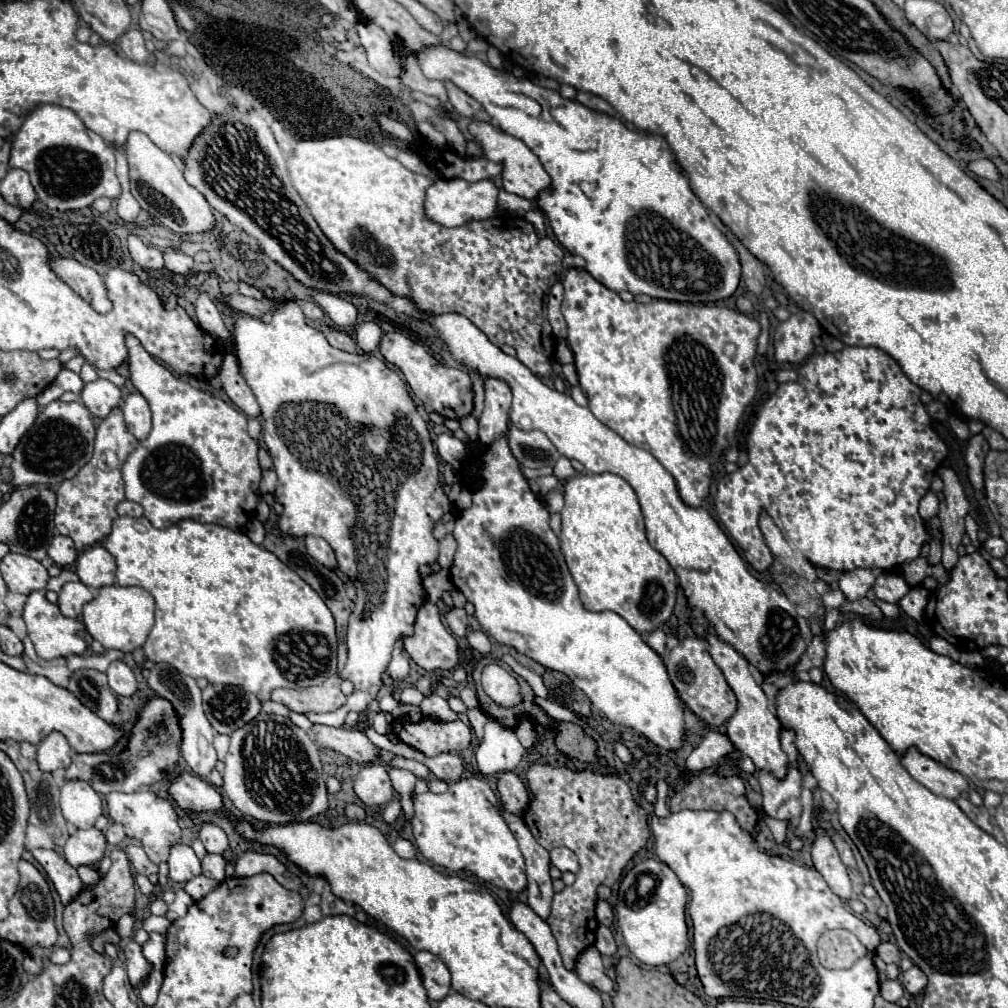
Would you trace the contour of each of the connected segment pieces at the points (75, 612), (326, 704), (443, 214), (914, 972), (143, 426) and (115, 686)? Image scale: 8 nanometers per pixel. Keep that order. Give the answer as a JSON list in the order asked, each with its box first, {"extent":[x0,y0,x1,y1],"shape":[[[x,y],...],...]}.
[{"extent":[58,583,92,617],"shape":[[[66,583],[58,593],[58,607],[66,617],[80,617],[84,603],[92,601],[92,591],[84,583]]]},{"extent":[272,675,346,713],"shape":[[[330,675],[318,687],[276,689],[272,691],[272,699],[296,713],[328,713],[338,709],[346,701],[346,695],[340,691],[340,677]]]},{"extent":[424,179,498,227],"shape":[[[438,179],[426,191],[424,213],[430,221],[442,227],[460,227],[468,221],[490,219],[496,215],[496,201],[498,201],[498,187],[492,181],[476,181],[468,183],[464,179]]]},{"extent":[902,965,928,995],"shape":[[[914,965],[912,969],[908,969],[908,971],[902,973],[902,985],[904,985],[904,989],[906,989],[910,995],[920,993],[920,991],[926,987],[926,983],[928,983],[928,977],[926,977],[916,965]]]},{"extent":[122,393,152,441],"shape":[[[130,393],[122,405],[122,411],[124,411],[128,431],[138,441],[144,439],[148,435],[148,431],[152,429],[152,417],[150,417],[150,407],[148,407],[146,399],[140,393]]]},{"extent":[106,661,138,697],"shape":[[[112,661],[106,675],[108,675],[108,685],[116,695],[130,697],[136,693],[136,689],[138,689],[136,677],[124,661]]]}]

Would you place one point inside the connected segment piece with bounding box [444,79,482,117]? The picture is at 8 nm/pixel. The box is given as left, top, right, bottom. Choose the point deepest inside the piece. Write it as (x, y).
(464, 104)

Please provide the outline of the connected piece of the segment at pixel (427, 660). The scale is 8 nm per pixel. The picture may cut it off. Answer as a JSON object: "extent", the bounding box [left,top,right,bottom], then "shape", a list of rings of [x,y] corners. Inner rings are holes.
{"extent":[404,603,462,671],"shape":[[[434,603],[420,607],[414,635],[404,639],[404,649],[414,663],[426,671],[460,667],[462,651],[456,637],[440,621],[440,609]]]}

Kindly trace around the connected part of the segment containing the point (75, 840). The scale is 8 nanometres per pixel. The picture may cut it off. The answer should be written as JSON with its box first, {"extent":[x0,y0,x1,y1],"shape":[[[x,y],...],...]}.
{"extent":[64,829,106,867],"shape":[[[78,829],[64,845],[64,857],[72,867],[96,865],[106,851],[106,837],[100,829]]]}

